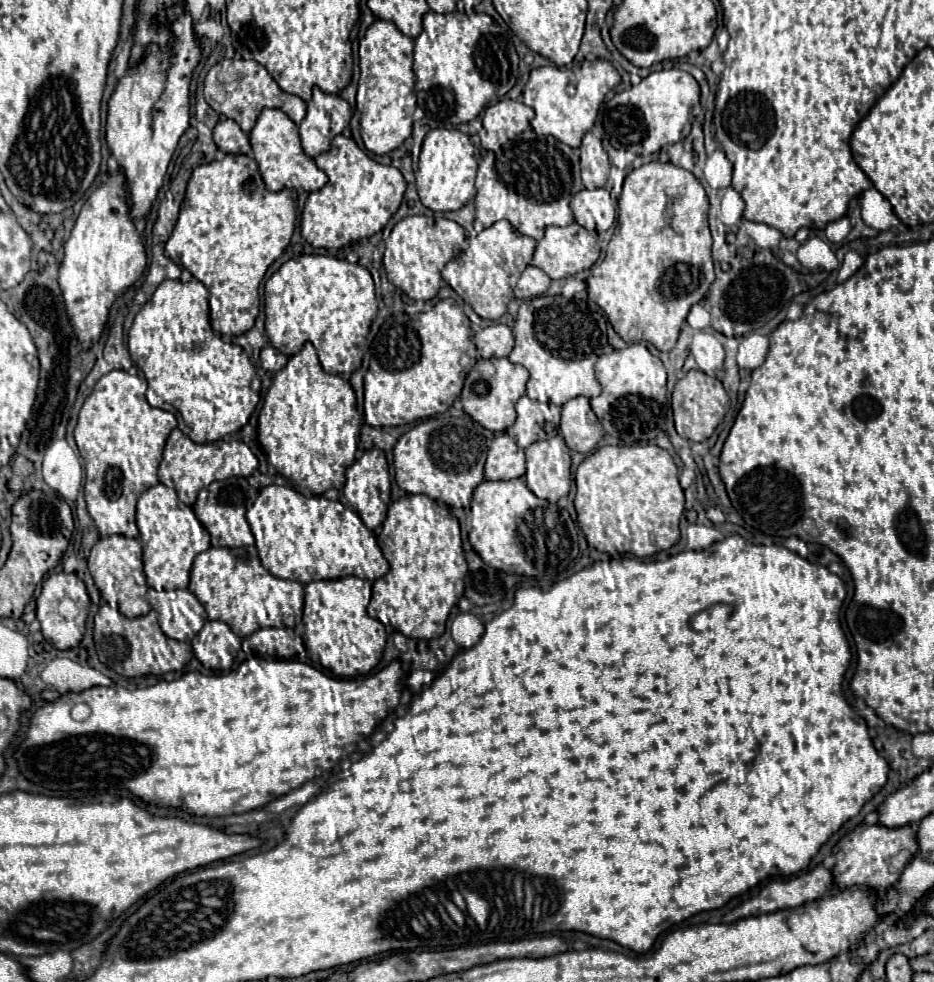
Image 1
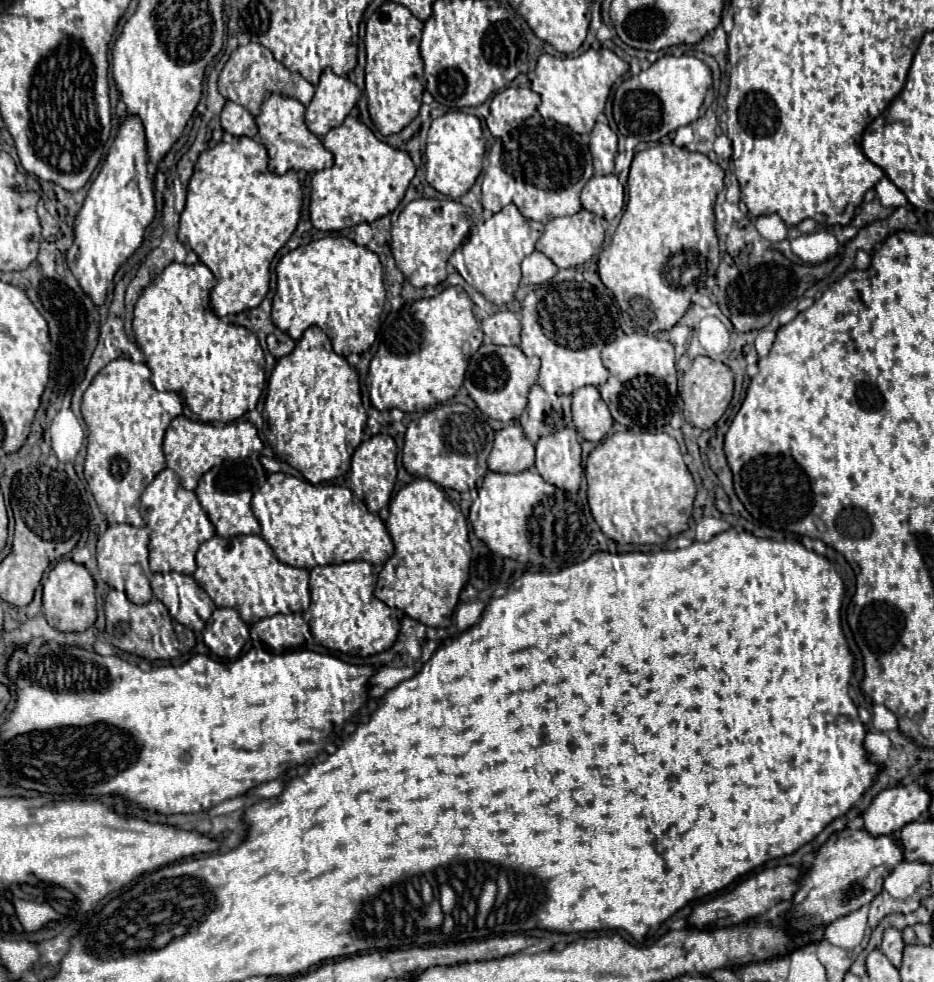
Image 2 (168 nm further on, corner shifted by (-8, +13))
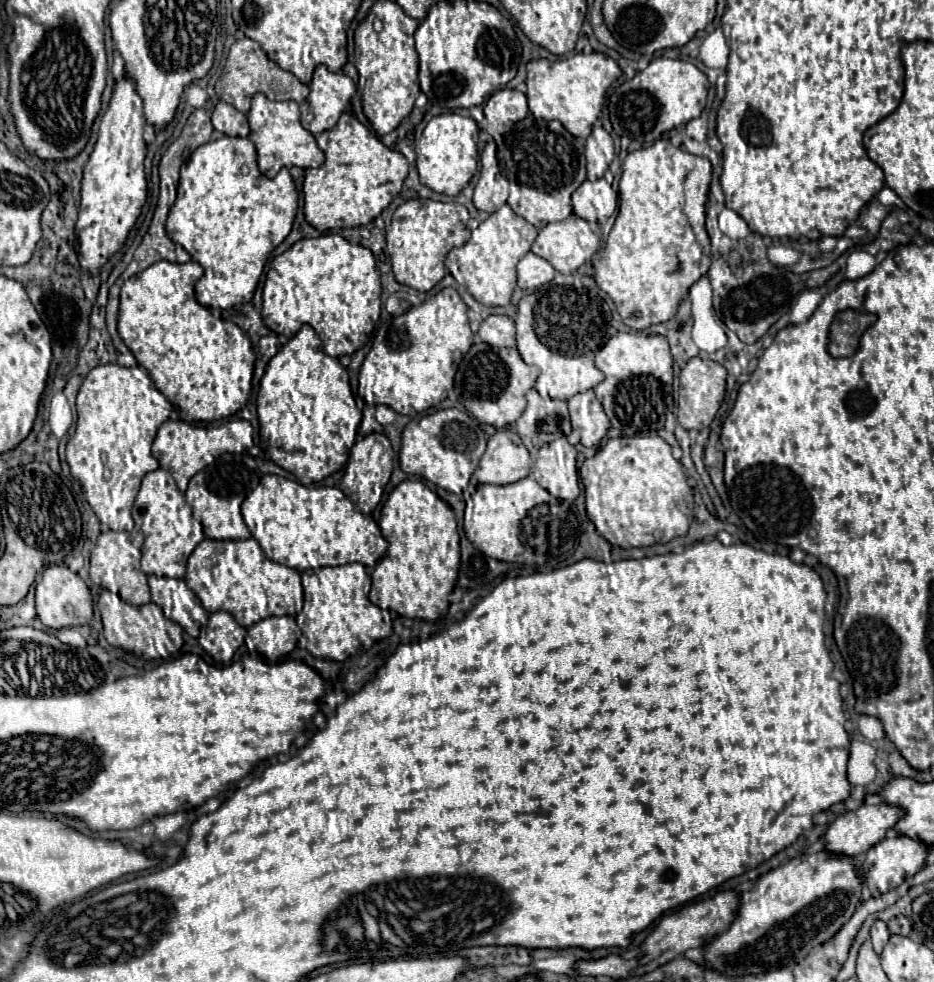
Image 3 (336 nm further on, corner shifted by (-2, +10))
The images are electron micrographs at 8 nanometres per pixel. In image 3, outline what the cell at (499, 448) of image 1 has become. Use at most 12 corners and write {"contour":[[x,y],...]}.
{"contour":[[513,430],[489,438],[475,476],[485,484],[523,480],[531,458]]}

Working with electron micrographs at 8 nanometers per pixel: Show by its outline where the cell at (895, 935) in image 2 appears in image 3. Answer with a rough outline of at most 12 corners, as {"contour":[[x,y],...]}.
{"contour":[[881,920],[871,926],[873,950],[881,954],[889,938],[887,924]]}

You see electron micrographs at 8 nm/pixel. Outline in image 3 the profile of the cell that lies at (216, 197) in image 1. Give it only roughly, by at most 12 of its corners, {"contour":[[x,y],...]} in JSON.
{"contour":[[249,138],[199,146],[167,234],[205,270],[197,302],[253,298],[297,190]]}

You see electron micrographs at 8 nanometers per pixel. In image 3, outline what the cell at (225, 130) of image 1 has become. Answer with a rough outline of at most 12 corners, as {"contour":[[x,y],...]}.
{"contour":[[227,102],[215,106],[213,128],[249,136],[247,116]]}

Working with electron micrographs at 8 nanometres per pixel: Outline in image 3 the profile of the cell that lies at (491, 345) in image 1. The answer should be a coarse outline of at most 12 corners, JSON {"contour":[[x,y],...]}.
{"contour":[[491,314],[479,336],[491,346],[515,346],[515,322]]}

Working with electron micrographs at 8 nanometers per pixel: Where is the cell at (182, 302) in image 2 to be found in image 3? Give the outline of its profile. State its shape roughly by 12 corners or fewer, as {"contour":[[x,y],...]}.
{"contour":[[197,262],[123,284],[119,336],[185,422],[249,400],[255,352]]}

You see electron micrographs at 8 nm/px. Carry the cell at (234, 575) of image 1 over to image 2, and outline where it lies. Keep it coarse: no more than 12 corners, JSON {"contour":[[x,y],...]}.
{"contour":[[213,535],[193,579],[249,625],[307,611],[309,571],[259,535]]}

